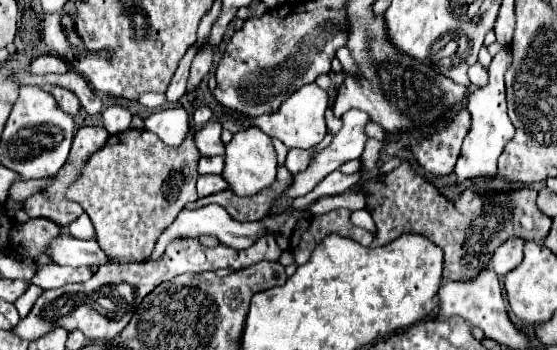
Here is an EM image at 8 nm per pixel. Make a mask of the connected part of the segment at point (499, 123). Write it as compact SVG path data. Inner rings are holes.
M502 49L498 55L494 55L490 65L490 81L484 89L472 89L468 95L468 111L472 117L472 127L462 143L462 153L456 161L456 179L474 179L474 177L494 177L496 175L496 161L500 153L504 151L506 143L514 137L514 125L508 117L506 107L506 85L504 85L504 73L512 65L512 51Z

